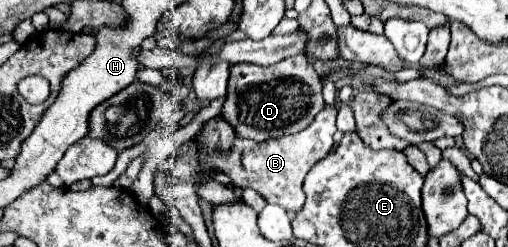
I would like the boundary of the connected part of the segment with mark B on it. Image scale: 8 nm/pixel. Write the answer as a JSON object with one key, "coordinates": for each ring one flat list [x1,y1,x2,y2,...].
{"coordinates":[[324,106,324,110,318,112,318,116,312,120,312,124,296,134,286,134,280,138,272,138,266,142,252,142,244,138,236,138,234,146,230,148,228,154,222,154,220,150,214,152,198,152,196,154,196,164,220,170,222,174,230,176,234,188,244,190,244,188,254,188,264,196,266,202,280,204,288,218,293,219,294,214,298,214,304,206,304,190,302,182,304,176,310,172,310,168,328,156,332,144,334,144,334,132,336,132,336,106]]}

